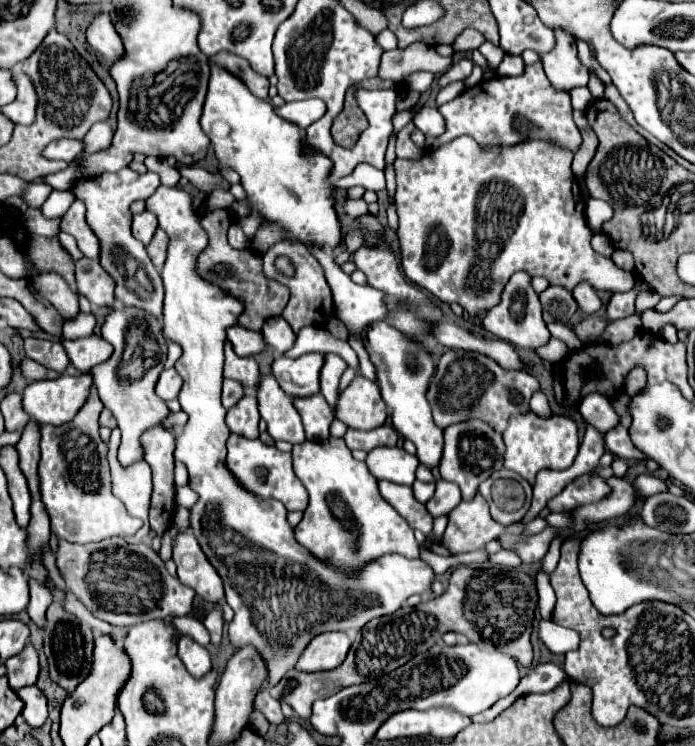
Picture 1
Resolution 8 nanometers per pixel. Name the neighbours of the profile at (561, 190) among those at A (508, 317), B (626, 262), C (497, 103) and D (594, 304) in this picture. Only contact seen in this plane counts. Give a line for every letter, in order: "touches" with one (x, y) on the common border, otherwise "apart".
A: touches (504, 288)
B: touches (620, 267)
C: touches (502, 145)
D: touches (586, 281)

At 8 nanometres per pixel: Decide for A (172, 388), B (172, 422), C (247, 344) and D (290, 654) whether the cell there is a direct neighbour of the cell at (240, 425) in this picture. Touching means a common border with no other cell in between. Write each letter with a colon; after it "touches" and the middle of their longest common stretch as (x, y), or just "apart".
A: apart
B: apart
C: apart
D: touches (226, 422)

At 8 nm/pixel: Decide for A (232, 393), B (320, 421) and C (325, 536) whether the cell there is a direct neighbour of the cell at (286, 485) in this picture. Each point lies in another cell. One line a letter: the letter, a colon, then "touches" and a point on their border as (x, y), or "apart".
A: apart
B: apart
C: touches (300, 481)

